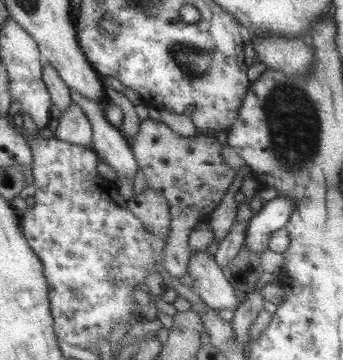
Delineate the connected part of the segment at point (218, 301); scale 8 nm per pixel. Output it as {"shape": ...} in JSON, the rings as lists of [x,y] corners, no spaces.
{"shape":[[[206,251],[189,256],[187,271],[194,279],[192,288],[209,308],[218,312],[223,308],[235,311],[239,305],[237,290],[228,282],[223,268]]]}

